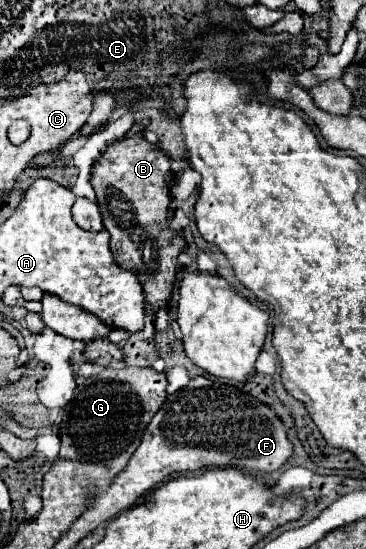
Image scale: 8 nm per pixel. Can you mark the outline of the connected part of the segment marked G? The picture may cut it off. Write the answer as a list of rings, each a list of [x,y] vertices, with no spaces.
[[[105,368],[89,380],[79,380],[71,402],[65,406],[61,420],[61,452],[59,458],[101,464],[109,472],[109,480],[125,468],[141,438],[137,438],[161,408],[167,394],[165,372],[151,368]]]

